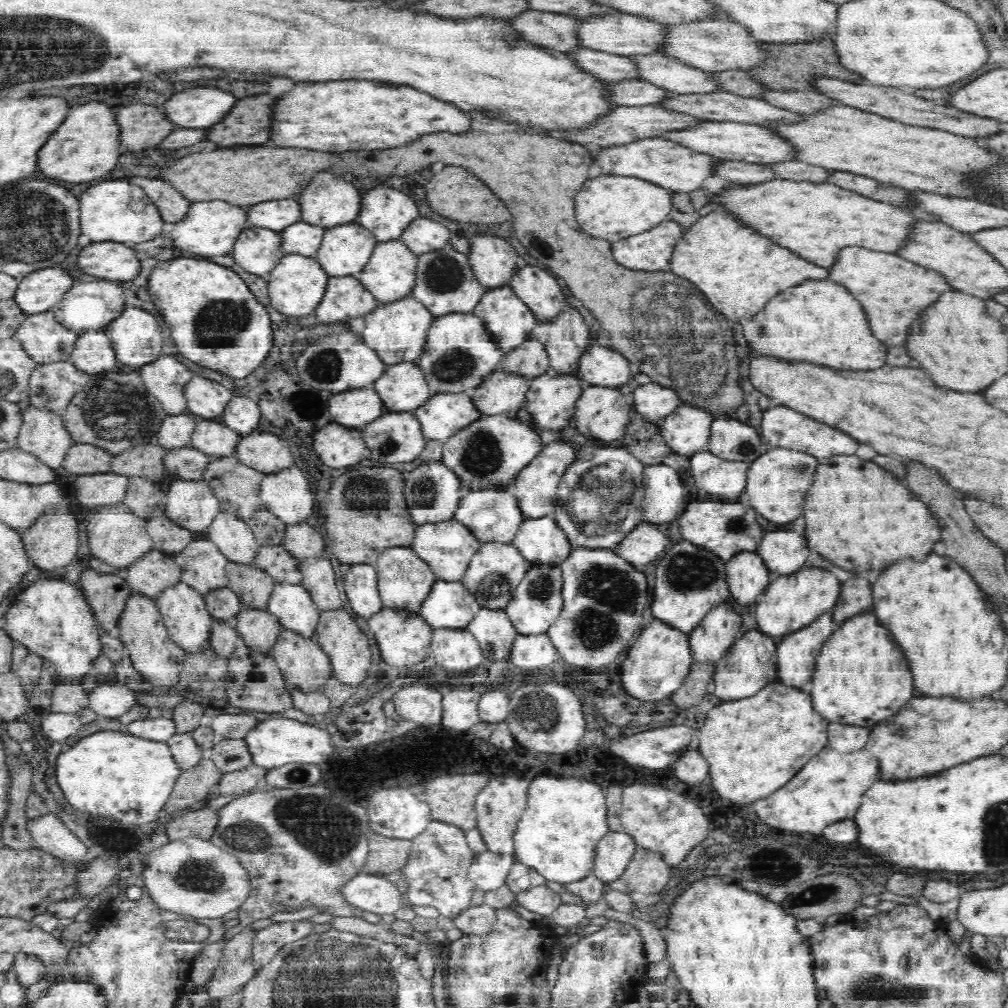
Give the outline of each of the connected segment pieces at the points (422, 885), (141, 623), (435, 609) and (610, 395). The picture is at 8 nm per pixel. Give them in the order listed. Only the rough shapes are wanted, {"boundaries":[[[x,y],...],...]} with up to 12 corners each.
{"boundaries":[[[433,820],[413,839],[409,902],[453,918],[470,907],[476,854],[466,832]],[[131,589],[116,626],[134,668],[180,682],[184,649],[154,598]],[[436,579],[421,606],[433,629],[466,628],[482,609],[461,580]],[[590,385],[575,407],[583,435],[624,434],[630,404],[618,386]]]}

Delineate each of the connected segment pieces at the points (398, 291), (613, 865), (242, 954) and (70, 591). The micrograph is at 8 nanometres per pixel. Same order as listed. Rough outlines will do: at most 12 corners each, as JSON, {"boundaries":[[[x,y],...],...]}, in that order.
{"boundaries":[[[377,241],[356,276],[380,303],[410,294],[417,254]],[[610,831],[596,846],[593,874],[617,880],[637,848],[626,831]],[[259,930],[226,946],[204,990],[215,1002],[236,994],[258,971],[251,954]],[[39,580],[3,631],[70,682],[93,672],[100,626],[79,584]]]}

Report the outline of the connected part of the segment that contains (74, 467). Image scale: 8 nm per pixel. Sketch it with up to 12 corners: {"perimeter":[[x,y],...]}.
{"perimeter":[[86,442],[66,450],[62,466],[77,476],[111,471],[112,453]]}

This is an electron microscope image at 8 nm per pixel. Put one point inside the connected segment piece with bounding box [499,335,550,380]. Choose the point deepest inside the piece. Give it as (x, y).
(530, 358)

